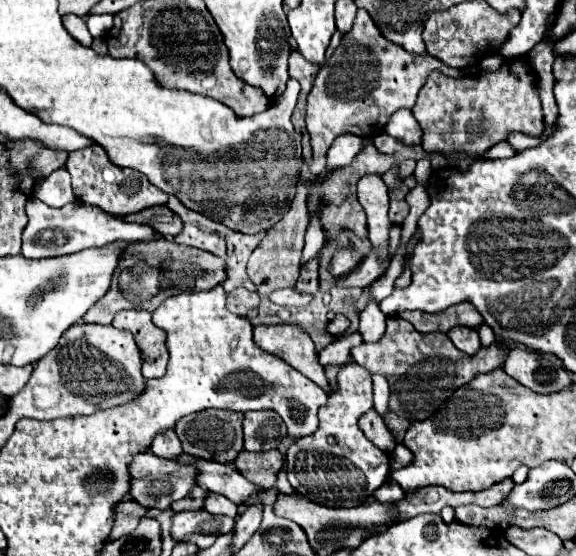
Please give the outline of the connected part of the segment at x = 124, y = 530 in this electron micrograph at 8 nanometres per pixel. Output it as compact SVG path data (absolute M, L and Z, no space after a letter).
M126 498L122 500L118 506L116 506L116 518L114 518L114 526L112 526L112 534L110 534L110 540L116 540L116 538L122 538L126 534L130 534L140 518L148 516L148 508L136 504L136 500L132 498Z

